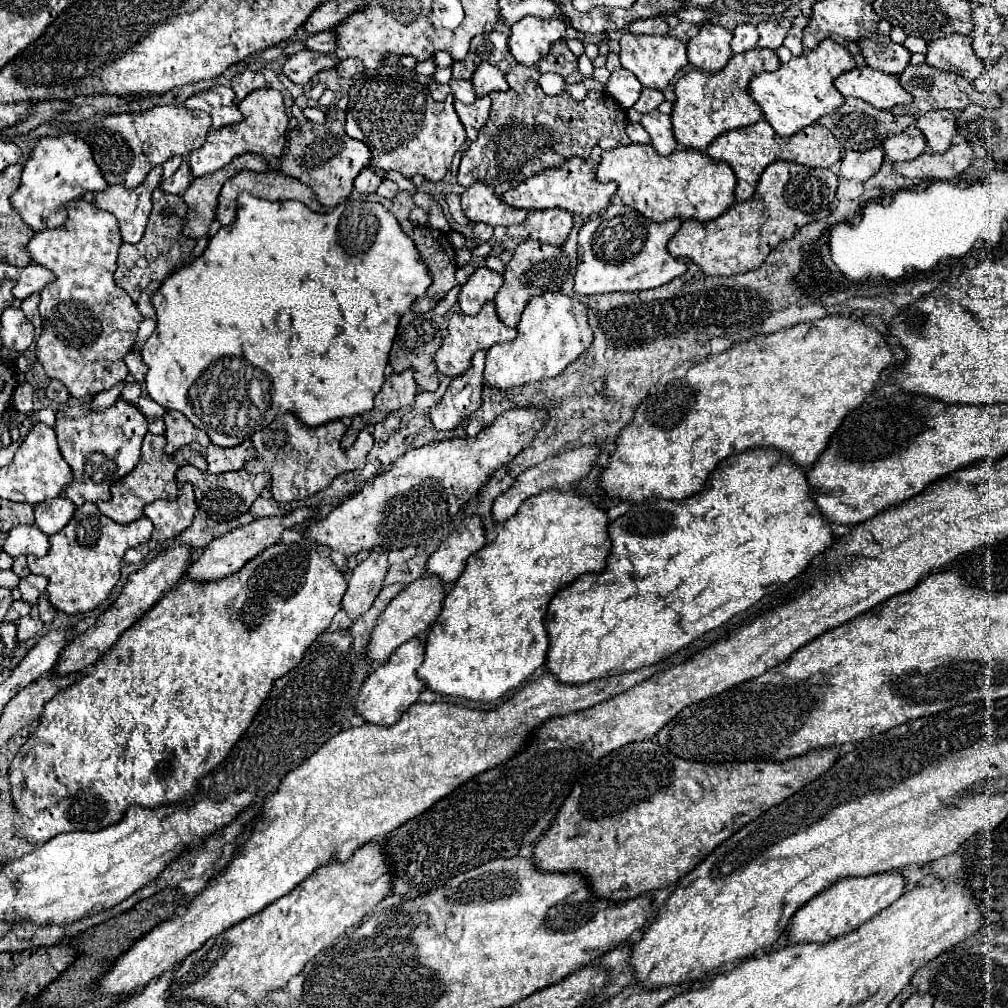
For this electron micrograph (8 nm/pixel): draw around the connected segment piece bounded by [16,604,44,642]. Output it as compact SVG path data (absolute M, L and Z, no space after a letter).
M34 604L34 606L32 606L32 612L30 612L28 616L24 616L24 618L20 618L16 626L18 626L18 640L20 640L20 642L24 642L24 640L32 638L36 632L40 632L40 630L44 628L44 624L42 624L42 620L38 618L38 606Z

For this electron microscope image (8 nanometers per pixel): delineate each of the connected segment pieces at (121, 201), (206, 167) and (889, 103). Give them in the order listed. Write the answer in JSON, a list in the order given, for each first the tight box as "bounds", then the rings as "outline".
[{"bounds":[94,166,162,244],"outline":[[[156,166],[138,188],[110,186],[108,190],[94,192],[94,204],[116,216],[124,242],[136,244],[142,238],[152,210],[152,192],[160,186],[160,180],[162,166]]]},{"bounds":[188,88,288,178],"outline":[[[260,88],[252,94],[248,94],[240,102],[238,108],[244,114],[244,120],[240,124],[232,124],[232,126],[208,132],[204,146],[190,154],[188,164],[192,168],[194,178],[212,174],[212,172],[220,170],[222,166],[226,166],[232,158],[246,154],[246,152],[256,152],[262,156],[276,156],[276,158],[282,154],[282,150],[286,146],[286,128],[288,128],[288,116],[286,116],[286,108],[282,102],[282,94],[272,88]]]},{"bounds":[834,66,912,110],"outline":[[[870,66],[844,72],[834,80],[834,86],[842,96],[860,98],[872,104],[874,108],[890,110],[896,104],[912,102],[912,96],[906,90],[902,90],[896,76],[884,74]]]}]

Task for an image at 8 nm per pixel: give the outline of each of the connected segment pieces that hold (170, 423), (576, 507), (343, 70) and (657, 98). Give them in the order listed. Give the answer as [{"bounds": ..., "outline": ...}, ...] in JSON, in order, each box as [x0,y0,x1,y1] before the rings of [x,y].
[{"bounds":[164,412,210,454],"outline":[[[166,412],[164,416],[164,424],[166,424],[166,438],[168,438],[168,444],[166,444],[166,454],[174,454],[180,446],[186,446],[190,442],[200,442],[204,448],[210,444],[210,438],[198,430],[196,426],[190,424],[190,420],[180,414],[180,412]]]},{"bounds":[418,490,612,702],"outline":[[[550,490],[550,492],[542,492],[534,498],[528,498],[516,516],[508,518],[504,522],[504,528],[498,532],[498,538],[490,544],[484,546],[484,550],[478,550],[476,554],[472,554],[468,558],[468,564],[466,564],[466,570],[462,572],[462,576],[456,580],[456,584],[452,586],[452,590],[448,592],[446,600],[444,600],[444,606],[442,606],[442,612],[436,620],[436,624],[432,626],[432,630],[428,632],[426,636],[426,654],[424,654],[424,662],[418,670],[418,676],[420,680],[426,684],[428,690],[434,690],[442,696],[462,696],[462,698],[468,698],[468,700],[484,700],[484,702],[492,702],[500,696],[504,696],[508,690],[516,688],[520,682],[524,682],[536,668],[540,668],[544,662],[546,662],[546,652],[548,652],[548,634],[546,634],[546,628],[544,628],[544,618],[548,614],[548,604],[550,600],[556,596],[558,590],[562,590],[564,586],[568,586],[570,582],[574,582],[578,576],[582,574],[600,574],[608,556],[610,556],[610,550],[612,550],[612,542],[608,538],[608,516],[606,516],[606,508],[600,508],[598,502],[594,502],[592,498],[588,496],[580,496],[578,492],[574,490]]]},{"bounds":[336,58,364,78],"outline":[[[346,58],[346,60],[340,60],[340,62],[336,64],[336,70],[338,70],[340,76],[352,78],[352,76],[364,72],[364,64],[362,64],[358,58]]]},{"bounds":[634,88,664,114],"outline":[[[642,88],[642,94],[638,98],[638,102],[634,104],[634,108],[642,114],[650,112],[650,110],[656,110],[660,104],[664,102],[664,94],[660,90],[654,90],[654,88]]]}]

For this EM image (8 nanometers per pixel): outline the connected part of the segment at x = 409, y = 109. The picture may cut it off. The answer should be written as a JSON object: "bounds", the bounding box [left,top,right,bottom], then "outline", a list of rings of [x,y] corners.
{"bounds":[346,66,466,182],"outline":[[[394,66],[380,74],[366,74],[350,86],[350,104],[346,110],[346,132],[362,140],[370,152],[372,152],[372,166],[380,170],[396,170],[406,178],[412,178],[416,174],[422,174],[426,180],[438,182],[446,176],[454,154],[458,148],[466,142],[464,126],[454,110],[454,98],[448,96],[444,102],[434,102],[428,88],[418,80],[418,74],[414,70]]]}

